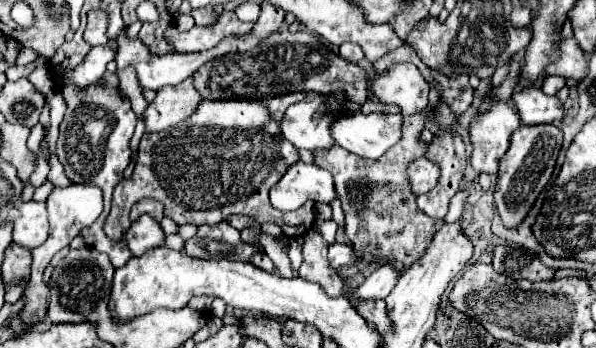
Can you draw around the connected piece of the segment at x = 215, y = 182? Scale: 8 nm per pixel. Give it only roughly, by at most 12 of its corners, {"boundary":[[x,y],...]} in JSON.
{"boundary":[[201,99],[145,133],[105,233],[131,205],[177,225],[233,213],[307,233],[315,203],[281,213],[269,189],[299,161],[263,101]]}

